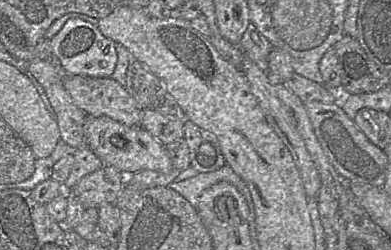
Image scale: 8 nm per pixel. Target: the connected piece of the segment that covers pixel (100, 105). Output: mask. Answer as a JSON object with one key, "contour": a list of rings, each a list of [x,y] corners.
{"contour":[[[65,73],[62,82],[73,102],[86,115],[107,116],[127,126],[140,126],[142,110],[126,88],[111,77]]]}

